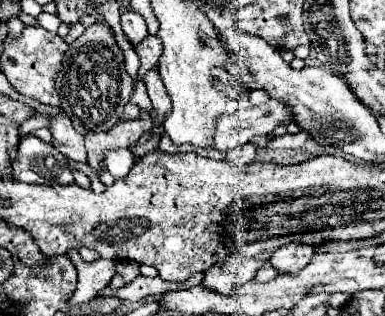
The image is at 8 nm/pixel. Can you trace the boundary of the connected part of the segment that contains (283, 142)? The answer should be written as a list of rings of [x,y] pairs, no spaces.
[[[300,131],[300,133],[294,133],[294,135],[286,133],[286,135],[272,138],[267,147],[272,149],[296,149],[296,147],[306,143],[308,139],[310,139],[310,135],[306,131]]]

